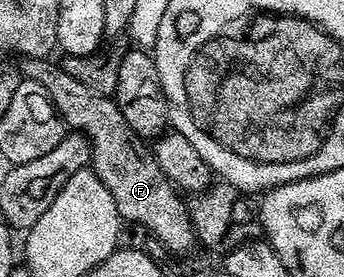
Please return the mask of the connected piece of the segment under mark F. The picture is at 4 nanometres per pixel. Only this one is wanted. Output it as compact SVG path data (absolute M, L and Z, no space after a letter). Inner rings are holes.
M22 57L19 68L24 80L39 83L39 87L51 95L51 103L55 103L55 111L66 126L88 137L93 152L91 168L99 175L103 187L111 191L111 199L115 199L121 218L154 233L162 247L173 253L189 253L198 248L197 232L191 223L186 198L169 182L167 175L163 175L152 148L127 127L127 119L123 119L116 100L79 82L53 59Z

